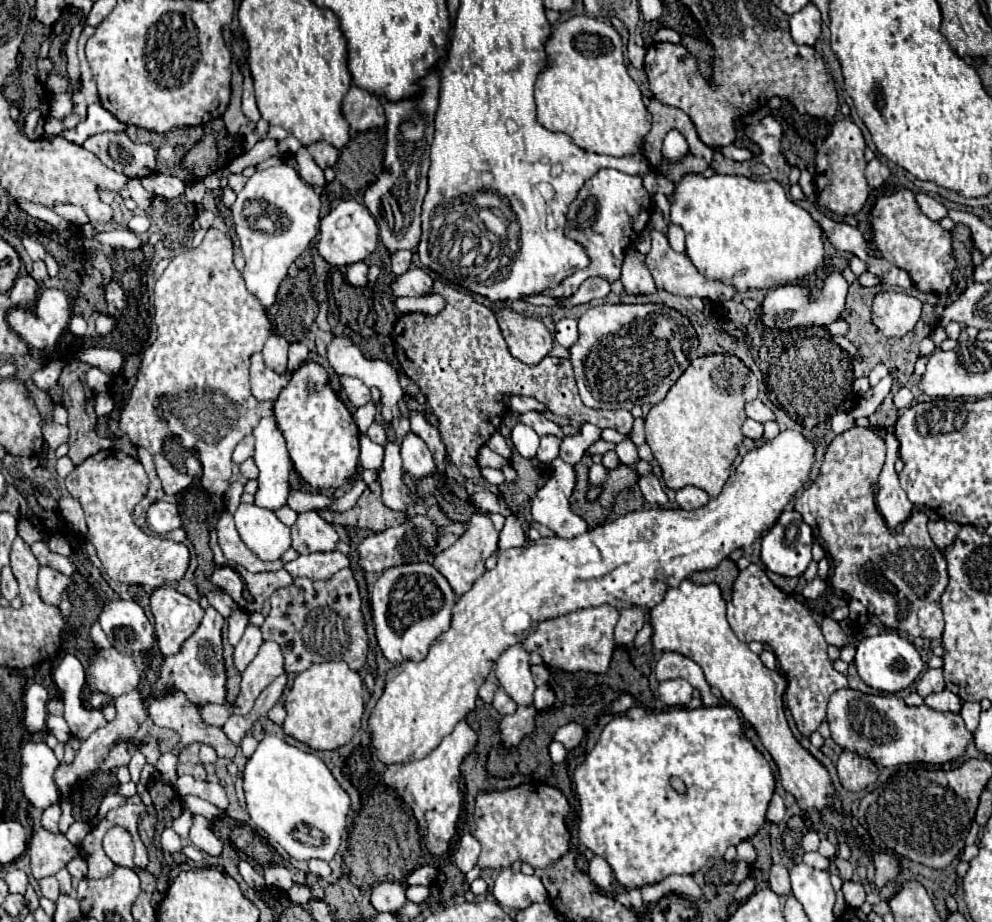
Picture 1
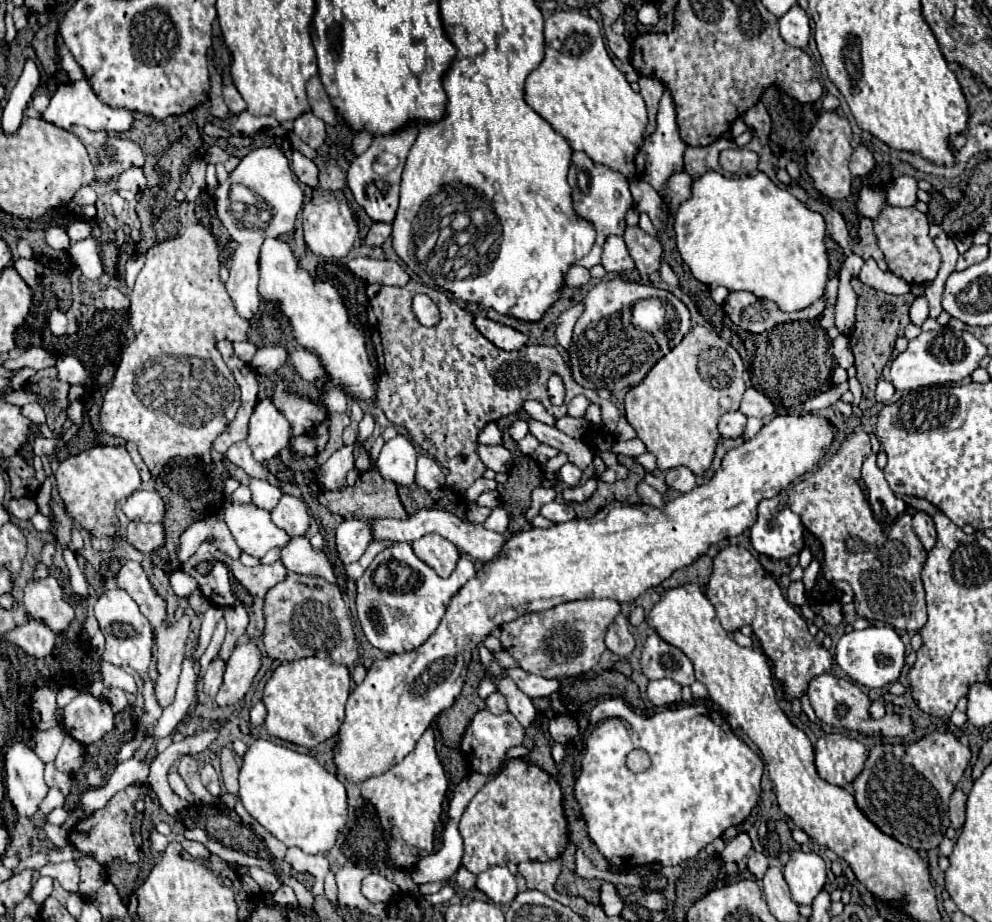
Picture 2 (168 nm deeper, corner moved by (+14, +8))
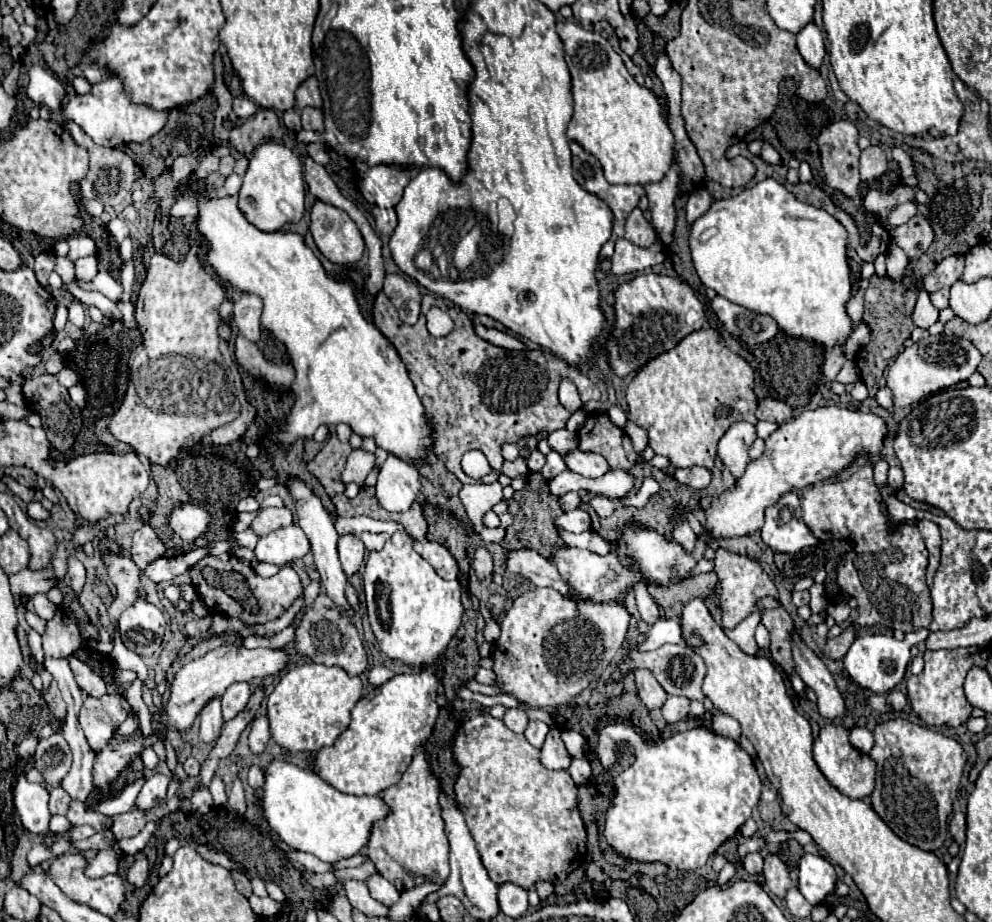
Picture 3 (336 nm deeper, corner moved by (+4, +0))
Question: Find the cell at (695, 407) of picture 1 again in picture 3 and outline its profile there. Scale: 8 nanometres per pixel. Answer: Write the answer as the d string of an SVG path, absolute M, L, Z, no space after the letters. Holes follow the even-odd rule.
M700 328L682 338L672 350L658 354L642 370L636 372L626 390L630 420L648 430L650 448L656 454L664 454L672 460L674 468L682 466L714 466L716 444L722 434L738 420L758 422L754 416L756 394L754 394L754 372L750 364L734 354L720 342L720 336L714 328Z

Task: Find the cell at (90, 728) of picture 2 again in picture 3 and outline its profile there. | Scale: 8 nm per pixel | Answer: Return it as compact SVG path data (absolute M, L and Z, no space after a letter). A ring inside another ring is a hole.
M104 694L102 698L88 696L80 710L80 728L94 752L102 750L116 728L130 714L130 704L122 694Z

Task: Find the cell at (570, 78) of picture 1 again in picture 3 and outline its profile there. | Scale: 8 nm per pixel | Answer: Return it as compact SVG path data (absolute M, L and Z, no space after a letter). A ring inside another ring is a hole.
M572 20L556 22L558 36L566 48L566 64L572 74L574 116L568 124L568 138L580 142L594 154L610 184L640 184L660 182L674 158L674 134L662 116L662 106L656 94L630 76L620 54L598 34L598 54L578 54L592 36ZM610 46L610 52L608 52Z

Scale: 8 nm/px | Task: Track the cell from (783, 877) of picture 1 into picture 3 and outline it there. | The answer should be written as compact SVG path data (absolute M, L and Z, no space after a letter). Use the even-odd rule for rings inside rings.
M750 852L744 856L742 860L744 868L748 874L760 874L762 872L762 864L764 864L764 858L758 854L758 852Z

